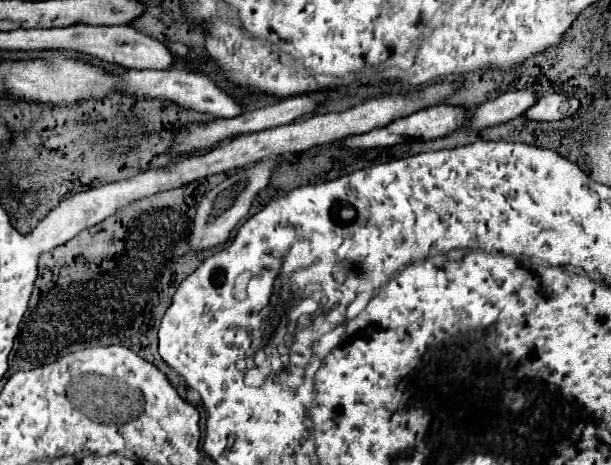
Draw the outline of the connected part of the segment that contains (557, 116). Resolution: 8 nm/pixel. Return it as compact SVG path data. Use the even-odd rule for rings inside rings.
M546 94L540 96L528 110L526 118L536 122L548 122L548 120L562 120L572 116L578 110L580 102L576 98L568 98L562 94Z

